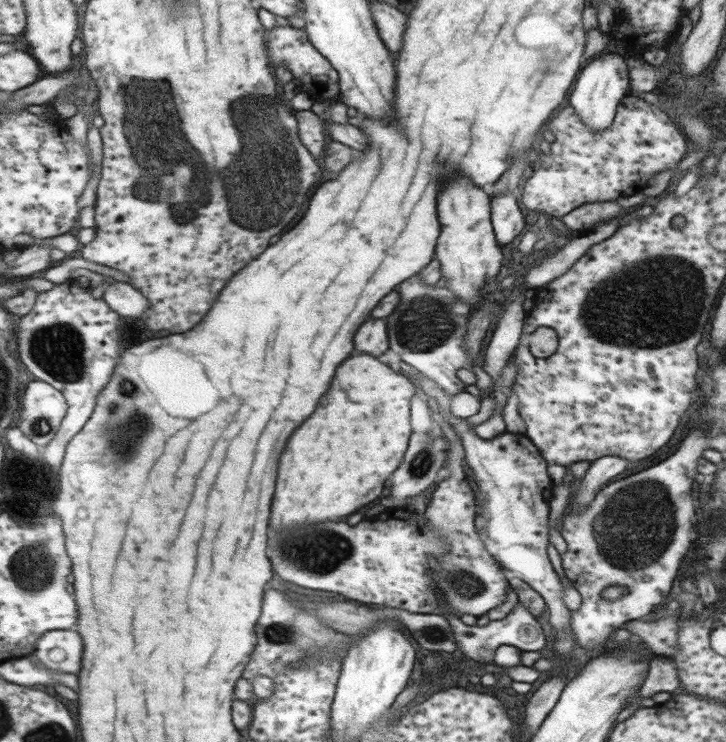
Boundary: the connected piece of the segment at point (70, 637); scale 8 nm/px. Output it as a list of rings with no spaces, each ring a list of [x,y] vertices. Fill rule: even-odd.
[[[52,630],[39,640],[38,652],[34,655],[48,669],[59,670],[66,674],[80,674],[84,662],[84,637],[79,630]]]

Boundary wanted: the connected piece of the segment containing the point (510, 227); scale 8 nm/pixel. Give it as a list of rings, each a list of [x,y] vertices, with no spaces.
[[[506,192],[493,198],[493,225],[498,242],[508,244],[524,230],[524,216],[516,203],[516,198]]]

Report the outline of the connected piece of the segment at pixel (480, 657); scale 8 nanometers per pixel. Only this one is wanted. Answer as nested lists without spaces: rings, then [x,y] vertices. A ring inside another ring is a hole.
[[[520,602],[509,612],[508,616],[500,620],[492,620],[484,628],[476,624],[467,624],[466,622],[462,624],[464,620],[461,616],[452,612],[446,614],[446,618],[452,624],[458,649],[462,650],[468,658],[476,660],[476,662],[490,662],[496,648],[502,644],[510,644],[510,646],[517,647],[522,652],[542,651],[546,646],[546,636],[542,632],[540,623],[538,623],[530,610]]]

